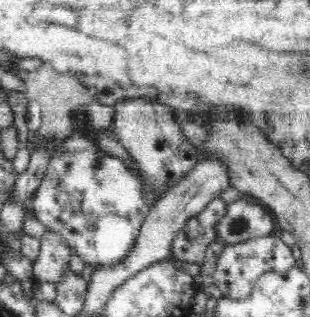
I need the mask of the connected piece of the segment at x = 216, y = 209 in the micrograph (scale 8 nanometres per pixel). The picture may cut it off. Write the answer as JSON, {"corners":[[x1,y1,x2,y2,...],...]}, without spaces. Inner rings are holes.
{"corners":[[217,196,199,215,189,218,175,237,172,237,169,255,174,259,200,266,205,261,207,247,217,238,217,225,225,217,227,205]]}

